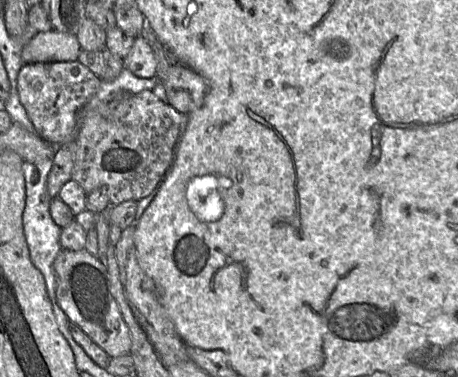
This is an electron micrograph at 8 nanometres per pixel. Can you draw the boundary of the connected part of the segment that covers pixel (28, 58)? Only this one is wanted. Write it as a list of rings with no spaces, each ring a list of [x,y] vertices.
[[[51,30],[33,36],[21,56],[24,64],[76,61],[80,50],[77,35]]]

